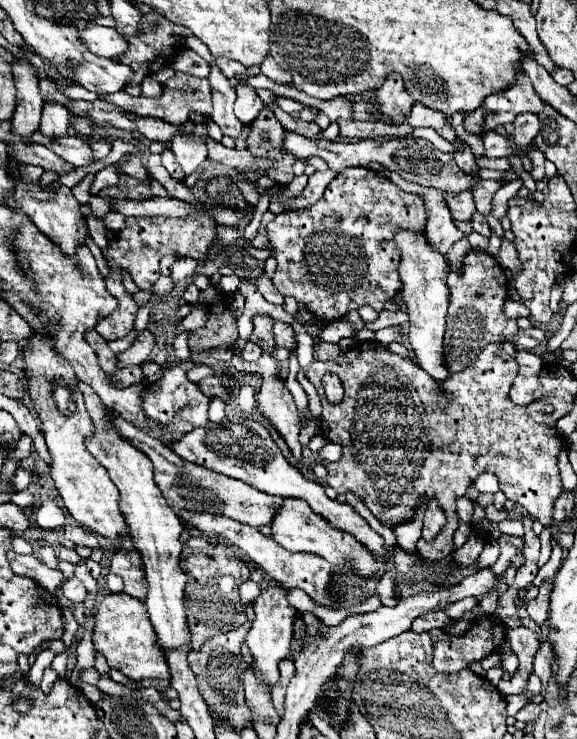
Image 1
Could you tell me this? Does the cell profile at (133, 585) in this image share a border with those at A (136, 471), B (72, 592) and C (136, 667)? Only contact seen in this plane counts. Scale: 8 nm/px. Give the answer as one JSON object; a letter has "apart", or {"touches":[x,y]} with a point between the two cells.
{"A":{"touches":[141,564]},"B":"apart","C":{"touches":[132,596]}}

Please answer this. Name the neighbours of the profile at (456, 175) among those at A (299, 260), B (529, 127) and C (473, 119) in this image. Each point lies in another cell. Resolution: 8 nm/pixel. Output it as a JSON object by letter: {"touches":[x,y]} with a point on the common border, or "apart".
{"A":{"touches":[352,166]},"B":"apart","C":"apart"}

